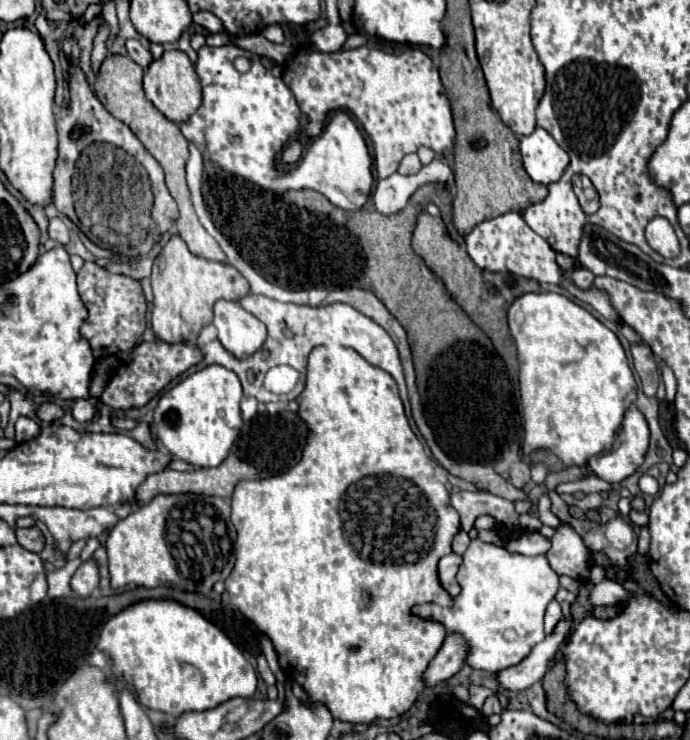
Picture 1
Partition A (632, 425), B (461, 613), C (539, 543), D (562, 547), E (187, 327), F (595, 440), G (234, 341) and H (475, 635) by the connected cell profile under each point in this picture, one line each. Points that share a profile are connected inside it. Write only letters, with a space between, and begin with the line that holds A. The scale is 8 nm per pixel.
A
B H
C
D
E
F
G

